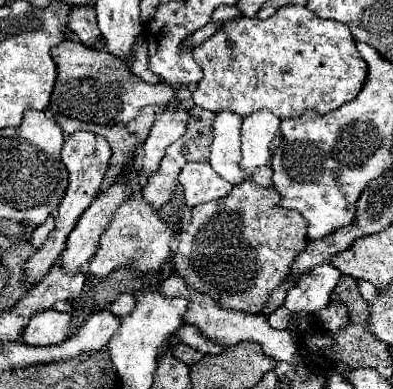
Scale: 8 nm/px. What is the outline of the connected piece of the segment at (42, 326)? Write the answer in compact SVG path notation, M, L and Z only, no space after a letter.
M45 311L31 317L27 329L23 331L23 341L27 345L59 345L71 337L73 315L59 311Z

